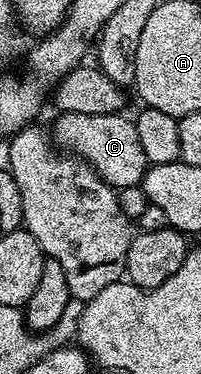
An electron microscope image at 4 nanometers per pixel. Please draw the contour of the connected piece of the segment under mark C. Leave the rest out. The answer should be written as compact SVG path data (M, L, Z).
M68 112L67 114L59 113L57 115L58 119L54 122L54 130L52 129L52 142L59 151L69 152L74 155L75 158L80 158L82 161L88 163L93 170L98 173L99 176L103 178L110 186L122 190L128 188L129 186L137 186L142 181L142 177L146 175L146 167L148 165L146 157L144 156L144 147L140 144L140 136L136 133L136 128L134 127L134 118L128 116L125 118L125 113L119 112L116 114L85 114L84 112Z

